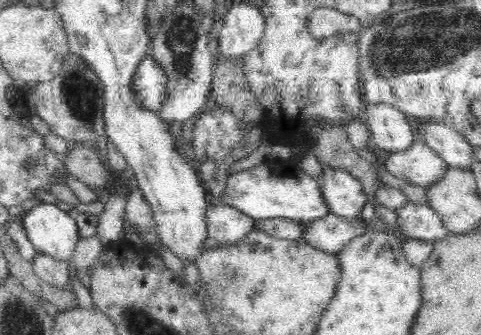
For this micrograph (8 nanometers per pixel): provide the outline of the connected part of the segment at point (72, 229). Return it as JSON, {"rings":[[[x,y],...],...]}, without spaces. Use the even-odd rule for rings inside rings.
{"rings":[[[40,203],[33,207],[28,213],[19,218],[25,227],[28,239],[32,242],[37,253],[52,256],[57,260],[69,261],[79,243],[80,236],[75,215],[64,212],[56,204]]]}

